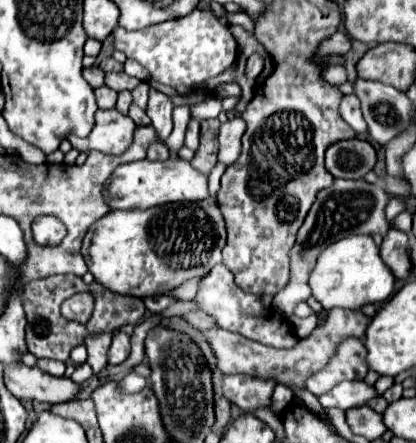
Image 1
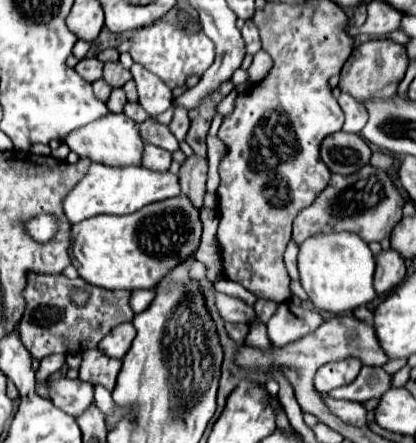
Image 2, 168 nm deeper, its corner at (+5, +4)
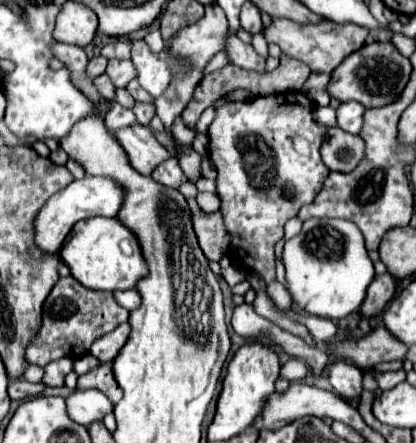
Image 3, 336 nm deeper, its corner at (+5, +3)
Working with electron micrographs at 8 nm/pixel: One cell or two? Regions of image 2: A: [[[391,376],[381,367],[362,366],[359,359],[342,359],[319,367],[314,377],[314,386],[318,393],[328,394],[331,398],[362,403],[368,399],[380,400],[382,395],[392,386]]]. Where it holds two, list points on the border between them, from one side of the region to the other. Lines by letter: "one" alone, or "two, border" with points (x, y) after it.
A: two, border (362, 366), (351, 382), (333, 388), (327, 393)

